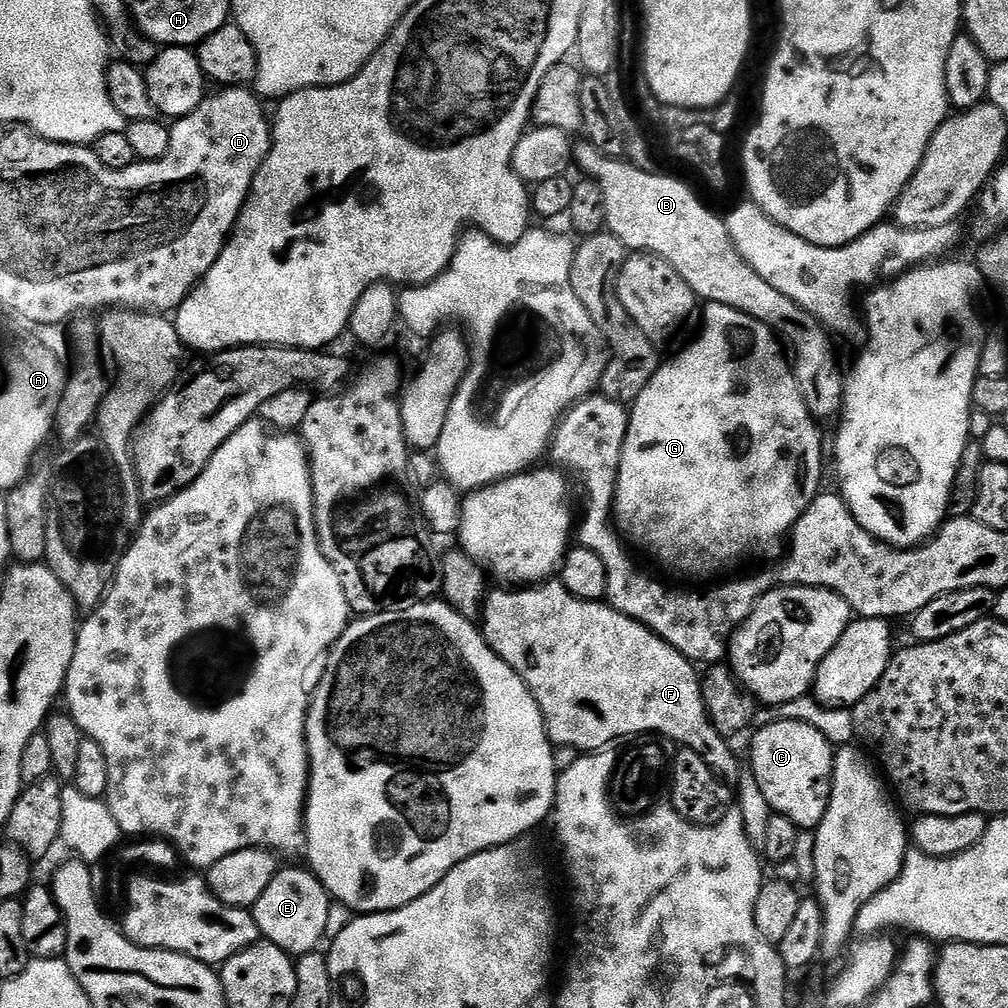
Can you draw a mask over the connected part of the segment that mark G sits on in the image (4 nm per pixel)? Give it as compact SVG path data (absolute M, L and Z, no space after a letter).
M705 303L701 318L703 326L698 338L670 362L664 365L661 363L640 397L631 405L628 429L620 455L620 469L616 475L614 505L614 524L621 537L633 549L641 548L658 567L665 568L670 575L681 576L684 580L696 580L699 576L712 576L715 572L724 572L747 556L770 555L780 543L785 543L800 515L816 499L822 488L820 479L824 476L819 425L809 414L801 391L798 390L797 380L792 374L791 365L782 354L782 357L778 355L780 348L772 328L734 310L733 307L721 304Z

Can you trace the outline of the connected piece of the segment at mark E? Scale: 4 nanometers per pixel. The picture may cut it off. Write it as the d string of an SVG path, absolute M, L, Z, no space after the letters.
M281 867L270 886L262 890L262 898L258 898L258 902L254 902L250 909L261 937L293 958L317 951L321 947L320 943L325 943L326 921L330 906L334 903L316 873L304 868Z

